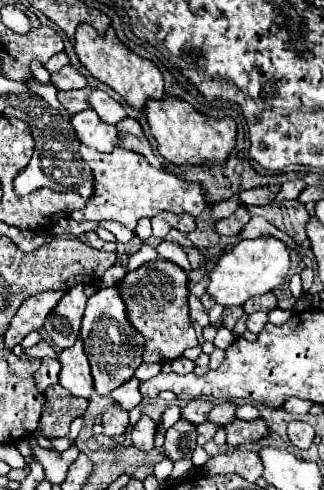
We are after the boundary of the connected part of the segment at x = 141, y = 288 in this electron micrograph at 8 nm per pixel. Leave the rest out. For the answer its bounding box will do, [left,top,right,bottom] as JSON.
[117,259,199,363]

